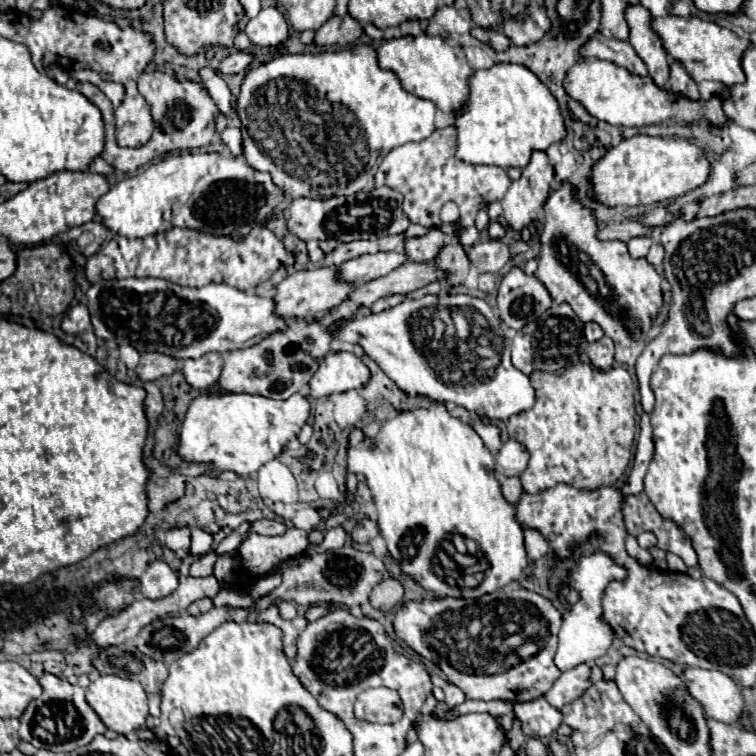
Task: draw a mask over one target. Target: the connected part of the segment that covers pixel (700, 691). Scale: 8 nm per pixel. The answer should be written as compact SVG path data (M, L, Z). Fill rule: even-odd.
M687 668L683 672L687 692L703 706L705 716L735 724L743 714L743 696L739 686L717 670Z

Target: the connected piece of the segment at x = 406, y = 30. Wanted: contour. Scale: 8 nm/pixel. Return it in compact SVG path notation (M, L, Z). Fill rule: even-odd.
M423 20L423 22L405 22L405 24L401 24L399 28L401 28L401 32L403 32L403 34L419 36L421 32L425 32L425 26L427 26L427 22Z

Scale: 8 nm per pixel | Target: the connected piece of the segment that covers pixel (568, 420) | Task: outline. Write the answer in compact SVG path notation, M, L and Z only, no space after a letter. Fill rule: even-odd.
M579 362L573 368L565 368L560 373L533 372L529 378L537 392L535 406L507 420L509 436L521 442L531 454L529 466L521 474L523 490L527 494L537 494L561 482L579 490L597 490L601 486L613 486L629 464L631 444L635 436L635 386L629 372L623 366L611 370L597 370L591 364Z

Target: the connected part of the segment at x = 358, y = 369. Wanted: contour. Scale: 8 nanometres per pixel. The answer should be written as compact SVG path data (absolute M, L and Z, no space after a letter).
M329 352L309 380L311 398L325 398L333 392L365 386L369 376L369 368L353 352Z

